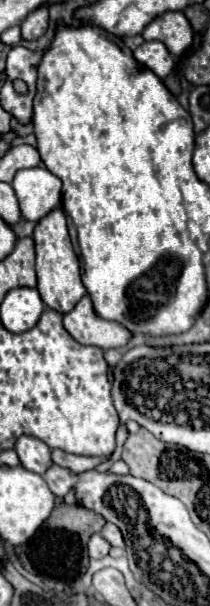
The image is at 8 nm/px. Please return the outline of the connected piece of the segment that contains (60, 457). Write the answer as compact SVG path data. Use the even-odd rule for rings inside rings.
M54 449L54 451L52 451L52 459L54 459L56 465L66 467L66 469L72 471L74 475L78 475L78 473L84 473L84 471L90 471L90 469L98 467L102 461L108 461L110 455L86 457L86 455L70 455L70 453L64 453L64 451L60 451L60 449Z

